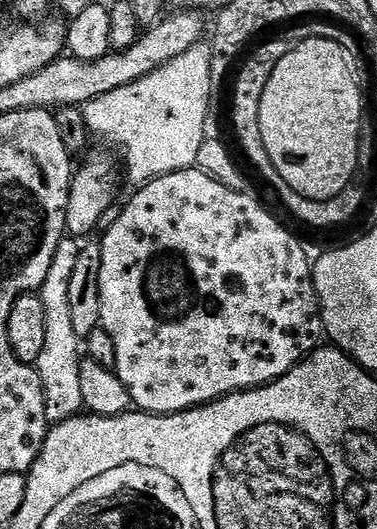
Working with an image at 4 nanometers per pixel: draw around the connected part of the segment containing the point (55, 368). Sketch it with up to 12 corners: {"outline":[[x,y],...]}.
{"outline":[[77,241],[57,247],[39,288],[47,333],[35,368],[49,425],[83,409],[82,340],[69,285]]}

